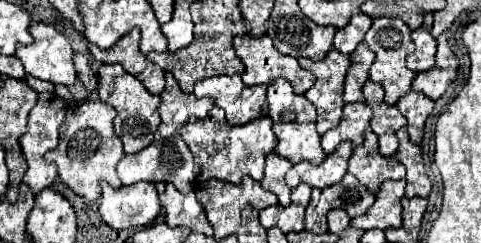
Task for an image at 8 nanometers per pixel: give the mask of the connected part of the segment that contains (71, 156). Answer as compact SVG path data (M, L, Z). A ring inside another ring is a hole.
M87 100L75 104L67 110L67 118L61 126L59 146L53 152L45 154L47 162L55 162L59 168L59 178L79 196L87 200L97 200L101 196L101 182L109 182L119 188L121 180L117 178L115 166L123 158L123 144L113 130L115 108L101 100Z

